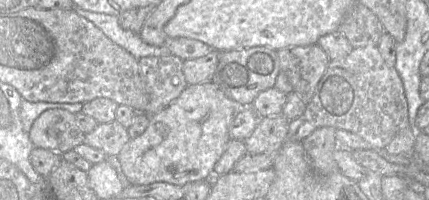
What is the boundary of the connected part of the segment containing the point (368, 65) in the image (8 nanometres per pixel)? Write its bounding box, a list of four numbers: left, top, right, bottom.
[285,45,408,151]

